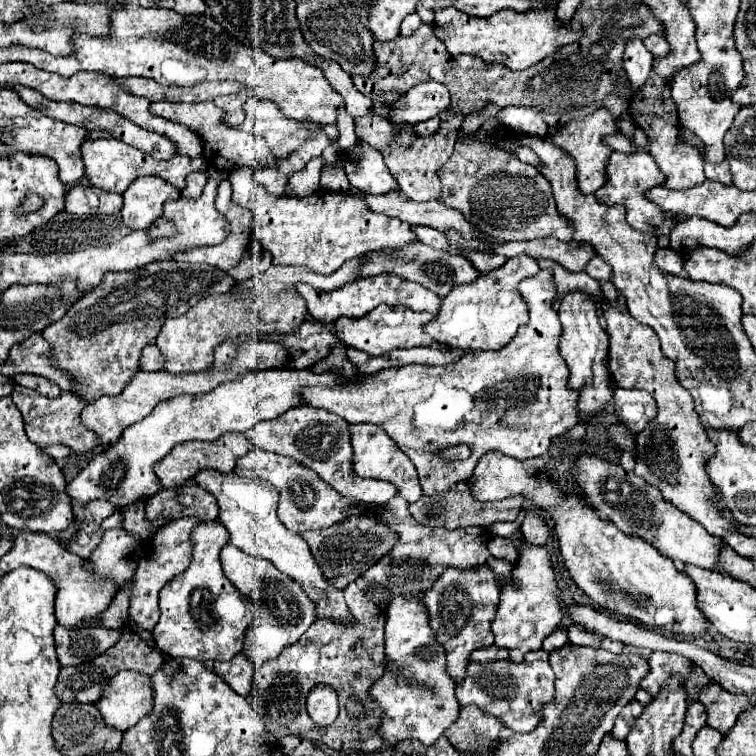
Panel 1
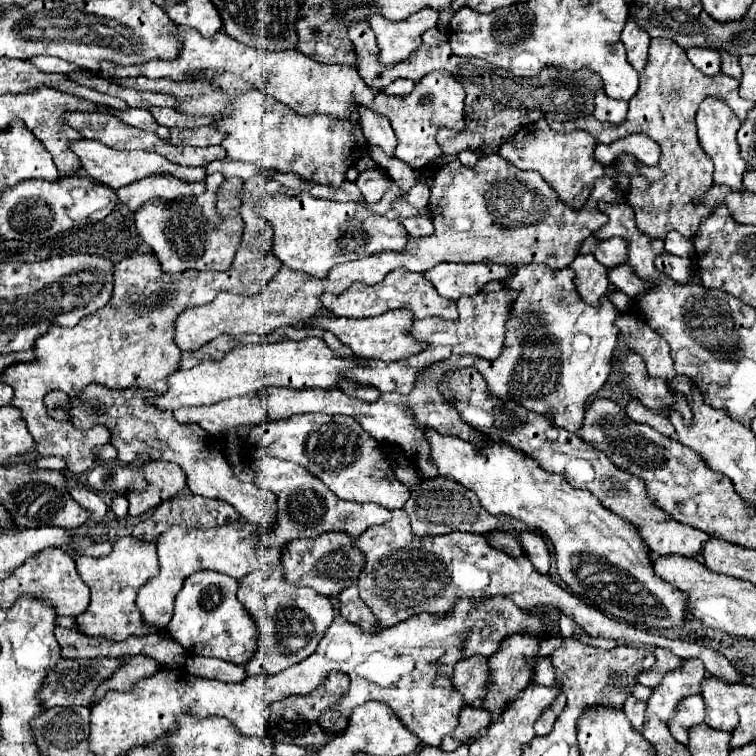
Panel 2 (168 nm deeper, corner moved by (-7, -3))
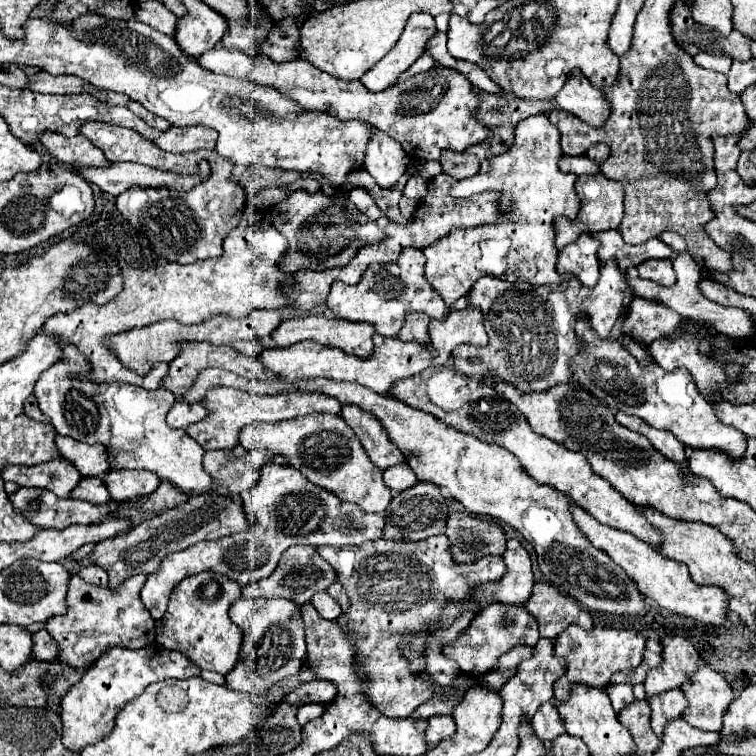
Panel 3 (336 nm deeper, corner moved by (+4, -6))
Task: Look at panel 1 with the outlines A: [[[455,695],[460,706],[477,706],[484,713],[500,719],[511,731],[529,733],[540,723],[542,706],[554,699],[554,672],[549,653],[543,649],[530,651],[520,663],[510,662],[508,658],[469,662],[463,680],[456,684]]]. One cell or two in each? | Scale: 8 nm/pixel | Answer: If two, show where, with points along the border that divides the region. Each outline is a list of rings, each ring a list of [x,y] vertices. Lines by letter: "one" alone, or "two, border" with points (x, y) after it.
A: one

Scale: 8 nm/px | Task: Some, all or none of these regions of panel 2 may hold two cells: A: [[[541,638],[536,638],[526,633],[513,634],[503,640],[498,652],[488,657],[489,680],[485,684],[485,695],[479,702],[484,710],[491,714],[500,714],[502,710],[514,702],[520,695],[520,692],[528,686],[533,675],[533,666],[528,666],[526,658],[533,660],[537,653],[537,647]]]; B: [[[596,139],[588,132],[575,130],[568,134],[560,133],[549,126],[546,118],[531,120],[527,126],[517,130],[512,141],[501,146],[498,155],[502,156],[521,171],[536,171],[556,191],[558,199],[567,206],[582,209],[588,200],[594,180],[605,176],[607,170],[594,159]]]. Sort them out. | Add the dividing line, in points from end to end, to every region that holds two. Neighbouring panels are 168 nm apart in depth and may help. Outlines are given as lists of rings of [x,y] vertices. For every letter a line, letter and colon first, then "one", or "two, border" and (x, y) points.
A: one
B: one

